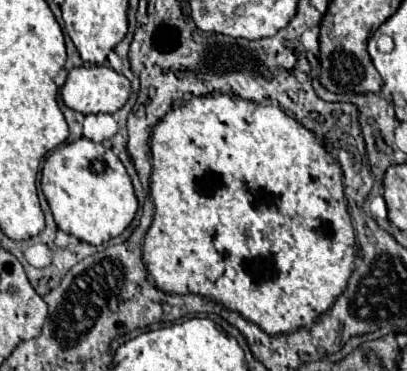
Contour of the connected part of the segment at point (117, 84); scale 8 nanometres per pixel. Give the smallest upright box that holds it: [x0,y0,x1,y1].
[61,66,131,114]

